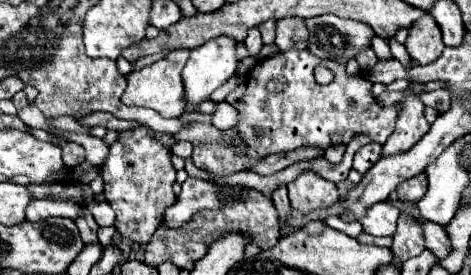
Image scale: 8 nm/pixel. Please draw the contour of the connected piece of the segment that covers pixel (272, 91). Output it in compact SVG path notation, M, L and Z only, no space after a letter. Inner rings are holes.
M287 50L287 52L277 52L271 58L263 58L257 60L257 64L249 70L247 74L247 88L245 94L241 96L241 100L235 102L235 108L239 112L239 122L233 126L233 130L237 132L237 136L229 142L221 140L215 144L193 144L193 164L201 170L207 170L211 176L219 178L219 176L227 176L233 172L241 172L241 170L249 170L251 164L257 164L259 160L263 160L263 156L271 156L271 154L279 154L279 152L289 152L295 150L299 146L319 146L319 148L329 148L329 146L339 146L339 144L349 144L349 140L357 134L367 134L373 142L385 144L385 140L389 138L389 134L395 128L395 120L399 114L399 104L395 106L381 106L373 96L371 96L371 82L363 76L349 76L345 72L343 64L337 64L333 60L319 60L315 54L311 54L309 50ZM317 64L327 66L335 78L331 84L321 86L315 82L313 78L313 68ZM237 144L245 144L249 150L247 152L237 152L235 146Z

